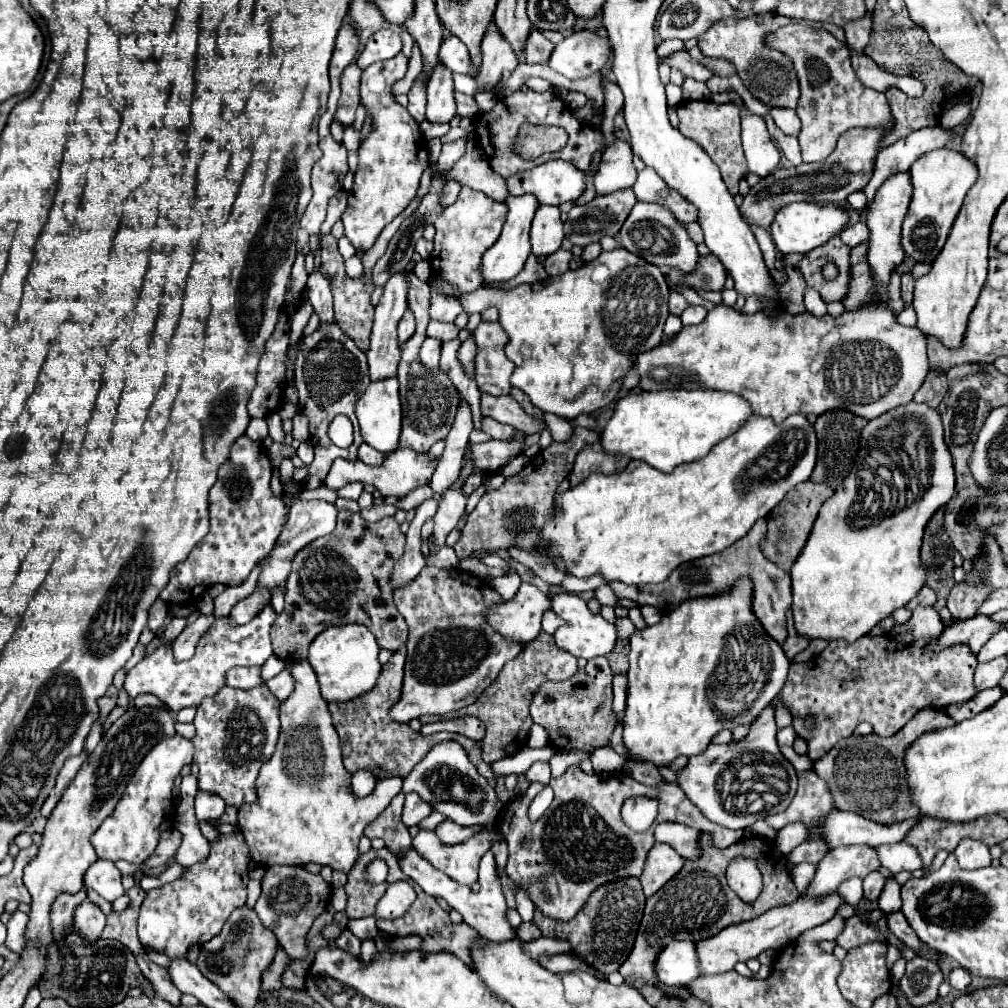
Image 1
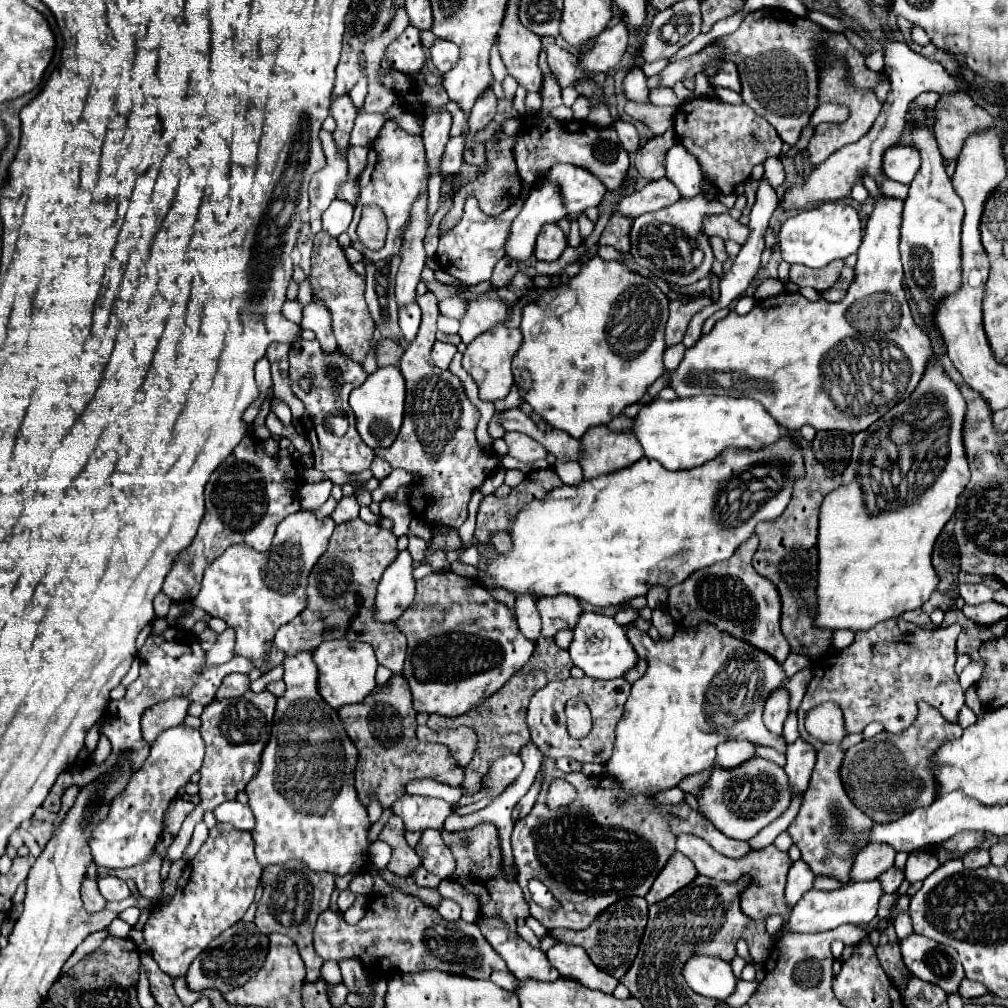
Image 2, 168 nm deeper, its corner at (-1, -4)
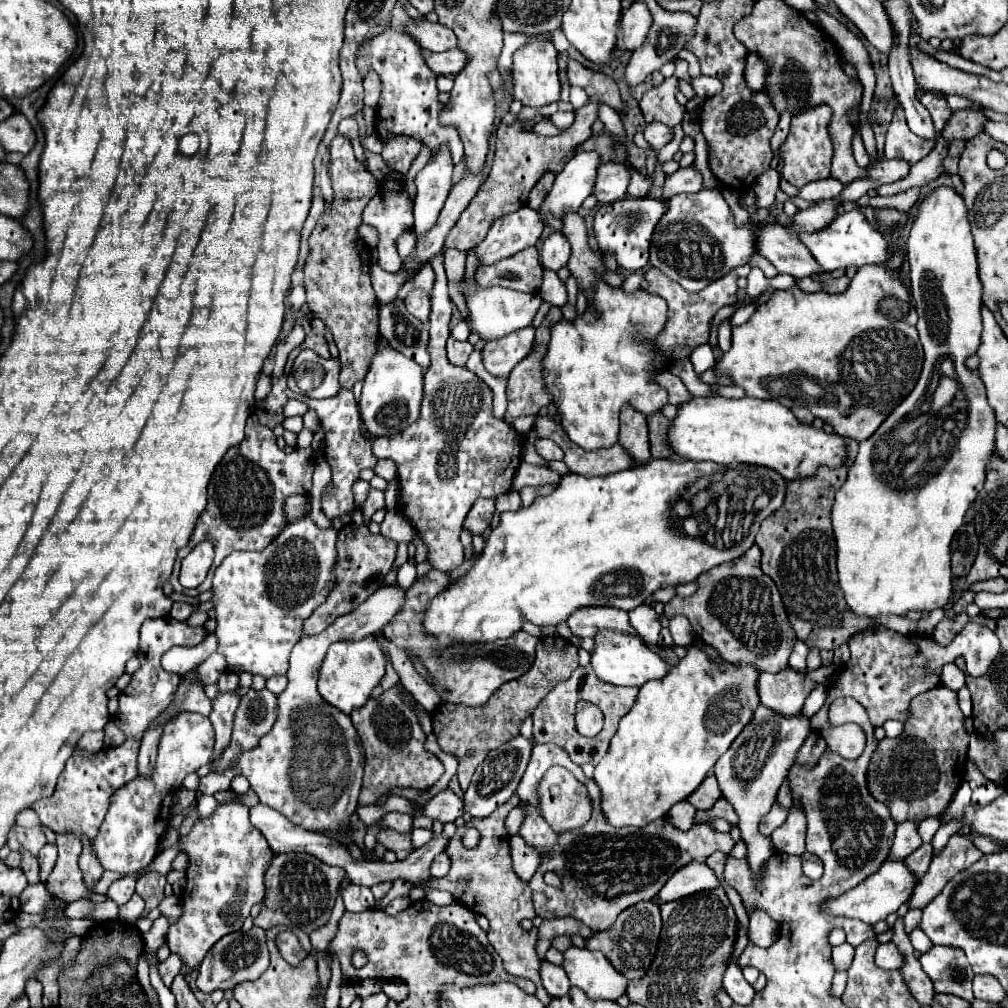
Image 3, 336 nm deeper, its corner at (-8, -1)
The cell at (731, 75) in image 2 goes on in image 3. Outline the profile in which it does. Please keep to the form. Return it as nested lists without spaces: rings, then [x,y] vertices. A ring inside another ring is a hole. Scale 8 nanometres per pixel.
[[[750,54],[748,56],[748,64],[746,64],[746,84],[752,90],[762,90],[766,84],[766,76],[770,72],[770,66],[766,60],[762,60],[758,54]]]

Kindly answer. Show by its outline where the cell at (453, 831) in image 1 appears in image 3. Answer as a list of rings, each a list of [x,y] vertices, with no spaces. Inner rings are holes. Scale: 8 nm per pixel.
[[[510,798],[510,802],[504,802],[498,810],[494,810],[494,814],[490,814],[490,818],[484,820],[470,820],[468,824],[460,826],[456,830],[456,834],[452,836],[446,854],[452,862],[452,868],[448,872],[446,878],[434,880],[430,878],[428,882],[416,884],[420,886],[424,892],[430,888],[436,890],[448,890],[456,902],[464,904],[466,908],[470,908],[476,914],[484,914],[490,922],[490,934],[488,940],[494,946],[494,950],[500,954],[500,958],[504,960],[504,970],[510,972],[512,976],[522,976],[528,978],[536,984],[536,998],[548,1006],[550,1004],[550,996],[544,990],[542,982],[540,982],[540,962],[538,962],[538,954],[536,954],[536,930],[522,930],[520,928],[520,920],[522,918],[534,918],[536,912],[532,908],[532,890],[528,884],[518,882],[518,876],[512,870],[512,860],[510,860],[510,852],[508,852],[508,834],[504,828],[504,820],[508,816],[508,812],[518,804],[518,798]],[[468,828],[476,828],[480,832],[480,842],[476,848],[466,848],[462,844],[462,838],[466,834]]]

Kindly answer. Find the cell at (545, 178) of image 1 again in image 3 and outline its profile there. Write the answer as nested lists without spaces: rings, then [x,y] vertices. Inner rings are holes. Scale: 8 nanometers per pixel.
[[[606,162],[598,170],[598,180],[594,186],[594,196],[598,202],[608,204],[622,200],[630,184],[630,166],[626,162]]]

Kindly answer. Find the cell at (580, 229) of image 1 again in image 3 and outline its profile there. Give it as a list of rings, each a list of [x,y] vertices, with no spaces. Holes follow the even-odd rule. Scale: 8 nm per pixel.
[[[678,168],[672,176],[666,176],[664,182],[664,196],[672,198],[682,192],[700,192],[702,190],[702,174],[694,168]]]

